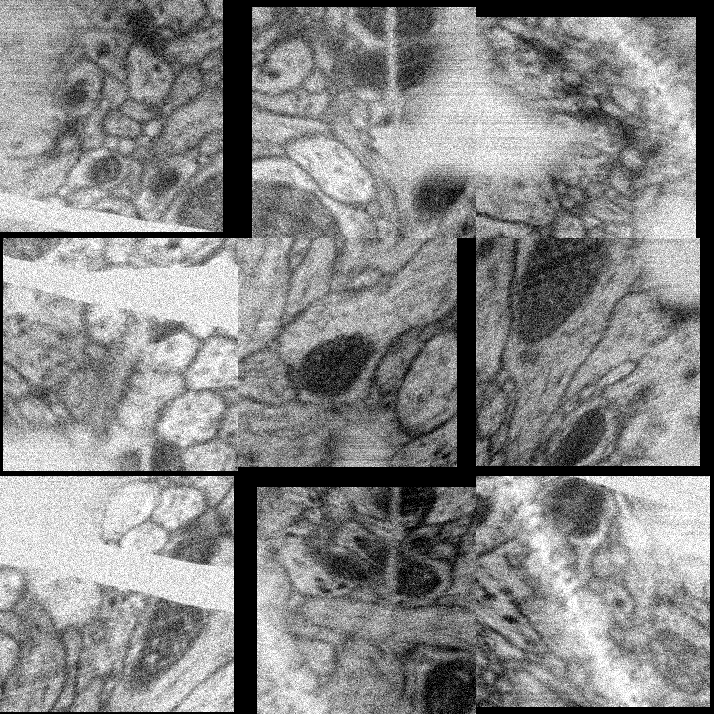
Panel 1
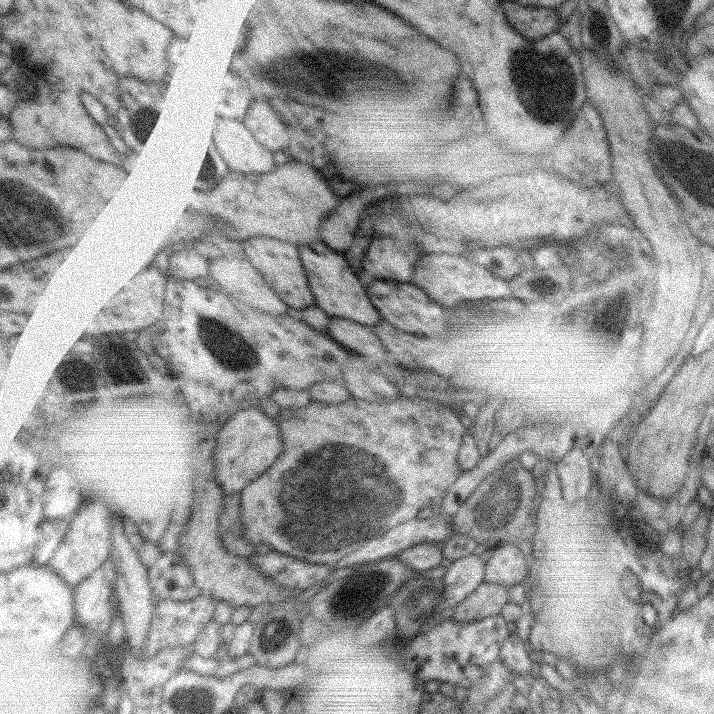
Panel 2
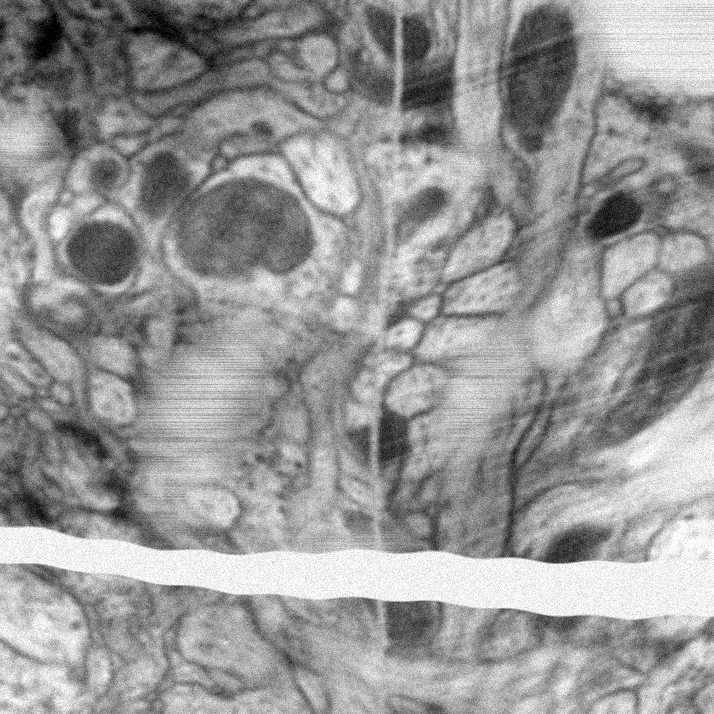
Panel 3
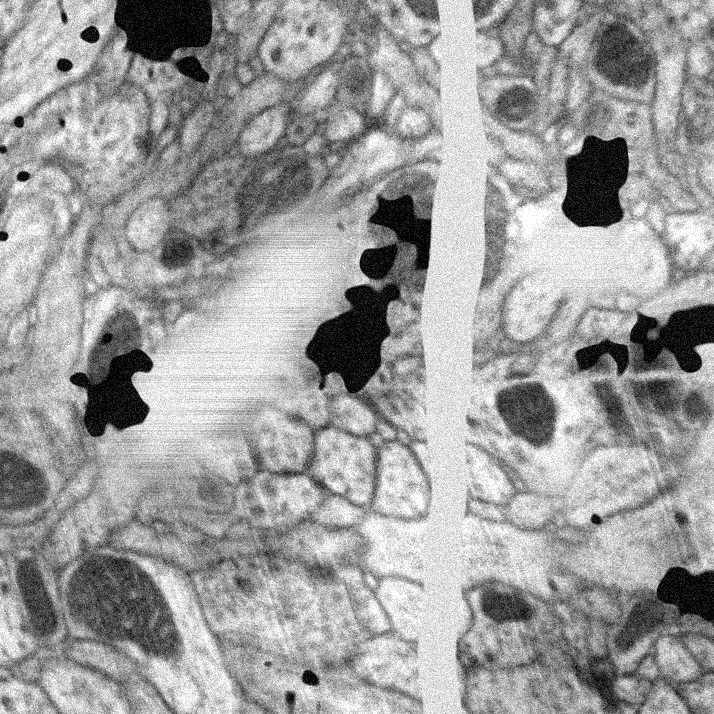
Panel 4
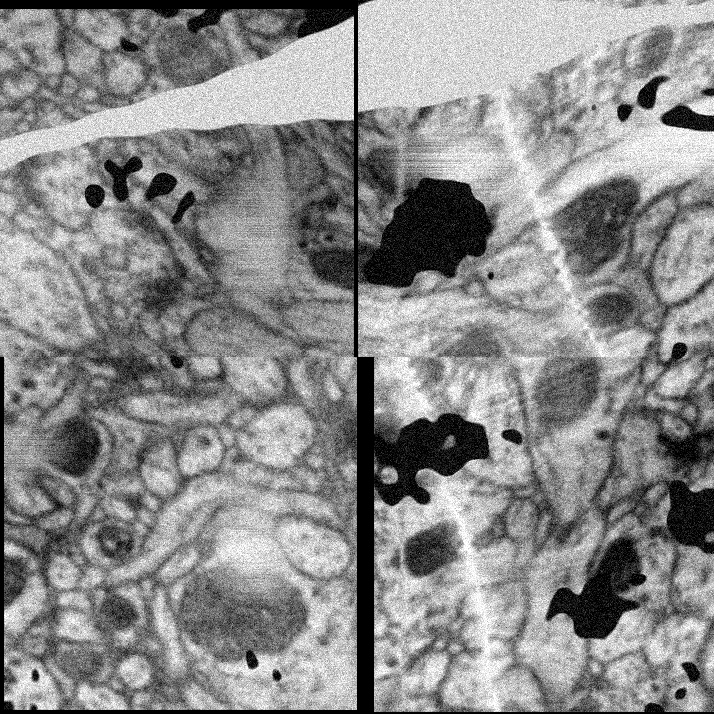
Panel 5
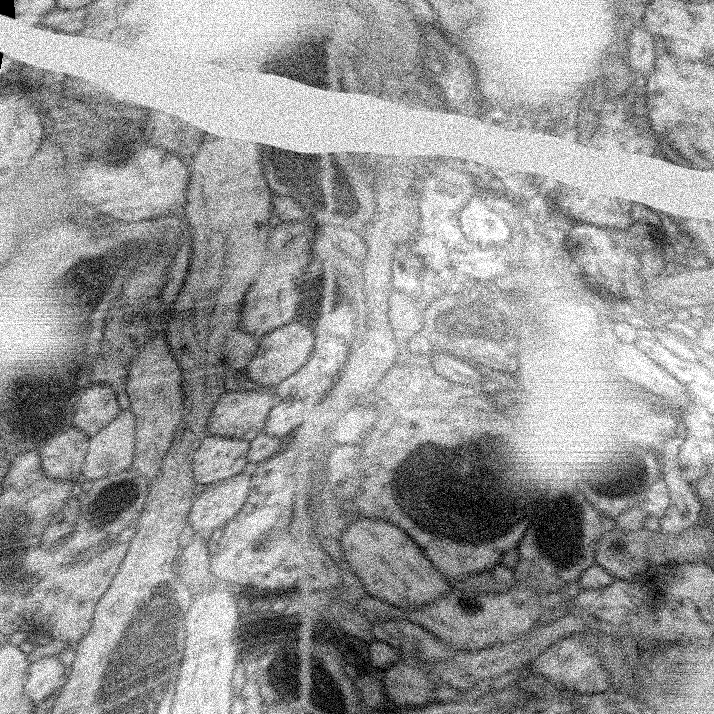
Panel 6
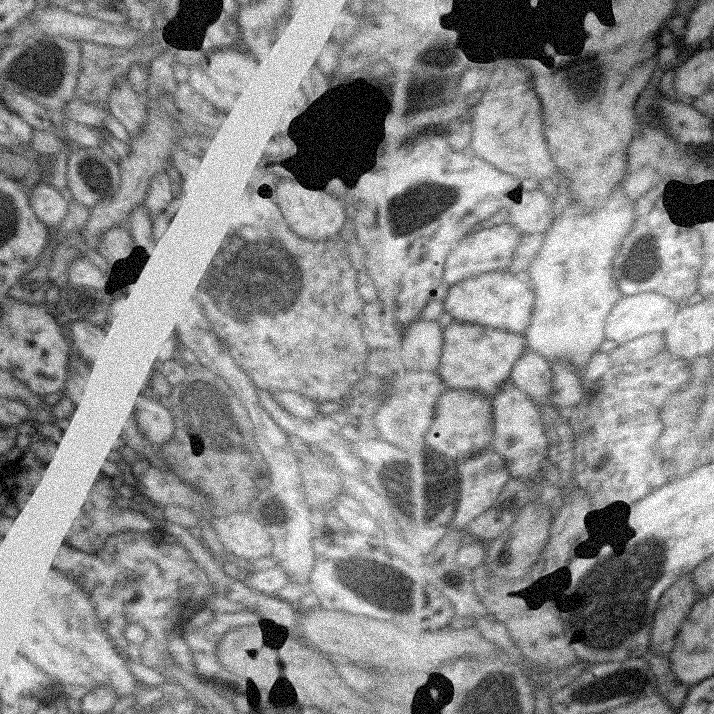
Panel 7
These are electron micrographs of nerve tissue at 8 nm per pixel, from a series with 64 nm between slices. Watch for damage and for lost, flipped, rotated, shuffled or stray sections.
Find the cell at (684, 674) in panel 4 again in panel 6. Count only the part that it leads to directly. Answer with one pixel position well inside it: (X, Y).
(43, 676)

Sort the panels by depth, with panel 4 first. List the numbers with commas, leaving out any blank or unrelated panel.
4, 7, 5, 2, 1, 3, 6

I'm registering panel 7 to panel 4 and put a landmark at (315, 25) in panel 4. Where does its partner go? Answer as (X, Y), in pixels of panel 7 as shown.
(25, 340)

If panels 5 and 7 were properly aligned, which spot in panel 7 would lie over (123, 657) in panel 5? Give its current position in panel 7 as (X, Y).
(117, 299)

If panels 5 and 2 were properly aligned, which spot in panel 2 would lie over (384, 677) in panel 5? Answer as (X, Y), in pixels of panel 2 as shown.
(385, 377)

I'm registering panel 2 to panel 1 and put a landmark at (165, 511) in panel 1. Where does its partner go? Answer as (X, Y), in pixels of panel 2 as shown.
(229, 108)

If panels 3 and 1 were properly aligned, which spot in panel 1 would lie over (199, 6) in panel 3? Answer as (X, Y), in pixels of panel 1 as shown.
(170, 20)

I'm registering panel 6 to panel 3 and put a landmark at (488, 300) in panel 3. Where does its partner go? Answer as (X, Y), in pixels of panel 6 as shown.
(213, 449)

